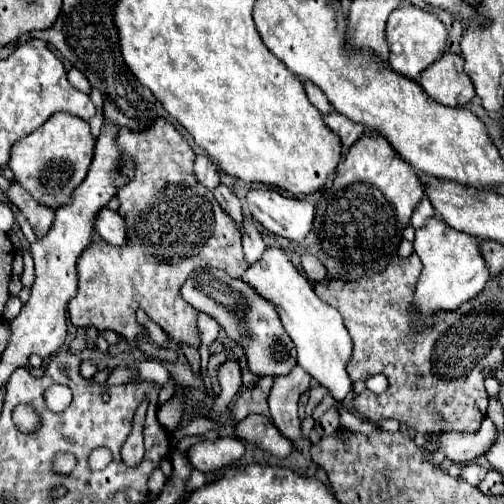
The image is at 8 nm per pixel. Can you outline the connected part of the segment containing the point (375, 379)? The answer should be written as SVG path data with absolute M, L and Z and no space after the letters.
M380 374L370 376L370 378L366 380L366 388L368 388L368 390L372 390L372 392L376 392L376 394L380 394L380 392L384 392L384 390L386 390L386 378L384 378L384 376L380 376Z

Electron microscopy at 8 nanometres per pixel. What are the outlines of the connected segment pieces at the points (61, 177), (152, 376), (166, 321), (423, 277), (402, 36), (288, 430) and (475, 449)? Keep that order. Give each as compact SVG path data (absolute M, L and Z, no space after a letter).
M56 112L38 130L12 146L8 166L14 172L14 180L24 186L32 198L56 208L68 202L76 186L86 178L94 156L94 142L96 138L92 136L90 124L86 120L74 118L70 112Z
M144 360L144 362L130 362L128 366L138 368L140 378L138 380L154 380L158 384L166 384L166 380L170 380L172 376L168 374L168 370L158 362L158 360Z
M158 118L144 132L122 130L118 144L122 152L136 164L134 178L116 194L120 200L118 214L126 220L128 226L128 244L110 246L108 242L98 240L84 250L78 260L78 294L68 304L70 322L76 328L96 328L98 332L114 330L126 340L136 340L138 336L146 336L146 332L136 324L136 310L144 310L174 342L200 346L200 334L196 330L198 312L188 306L188 302L184 302L180 296L180 286L184 284L184 278L188 278L188 274L196 268L218 268L232 278L240 278L248 268L248 262L242 254L240 230L236 222L220 208L214 194L196 180L196 154L166 118Z
M430 218L422 228L416 228L414 252L420 256L424 268L416 284L414 306L428 324L438 310L456 310L462 302L476 298L484 284L490 280L490 268L482 254L482 240L456 232L440 218Z
M412 4L396 8L386 24L386 36L390 44L390 66L408 78L418 78L422 70L426 70L432 62L436 62L446 52L446 38L448 30L438 20L434 12L426 12L422 8L416 8Z
M296 366L292 374L274 378L274 386L268 398L270 414L274 418L274 426L288 438L300 438L300 418L298 418L298 398L302 392L310 390L312 376L302 366Z
M486 416L478 428L478 432L444 432L438 434L438 446L444 448L446 456L452 462L470 462L484 452L490 450L490 446L496 442L498 430L494 422Z

